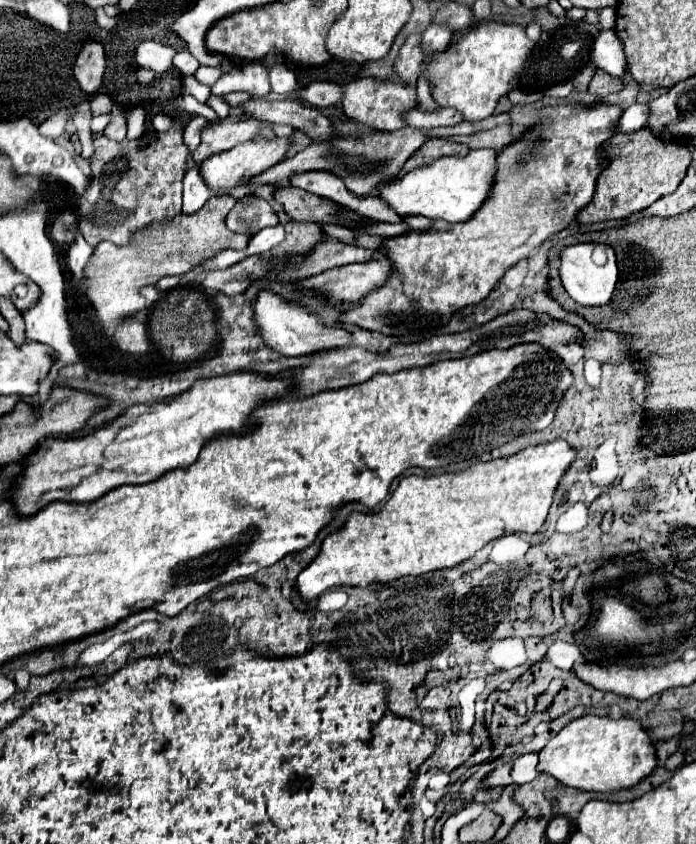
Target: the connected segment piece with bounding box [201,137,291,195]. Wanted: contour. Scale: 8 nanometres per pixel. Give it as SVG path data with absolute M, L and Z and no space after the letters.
M261 139L261 141L247 141L247 143L241 143L229 151L223 151L223 153L217 153L213 157L209 157L205 163L201 163L201 177L205 181L205 185L215 193L219 195L221 191L225 189L231 189L231 187L239 187L239 185L247 185L255 175L261 175L265 169L277 165L287 147L289 147L291 139Z

